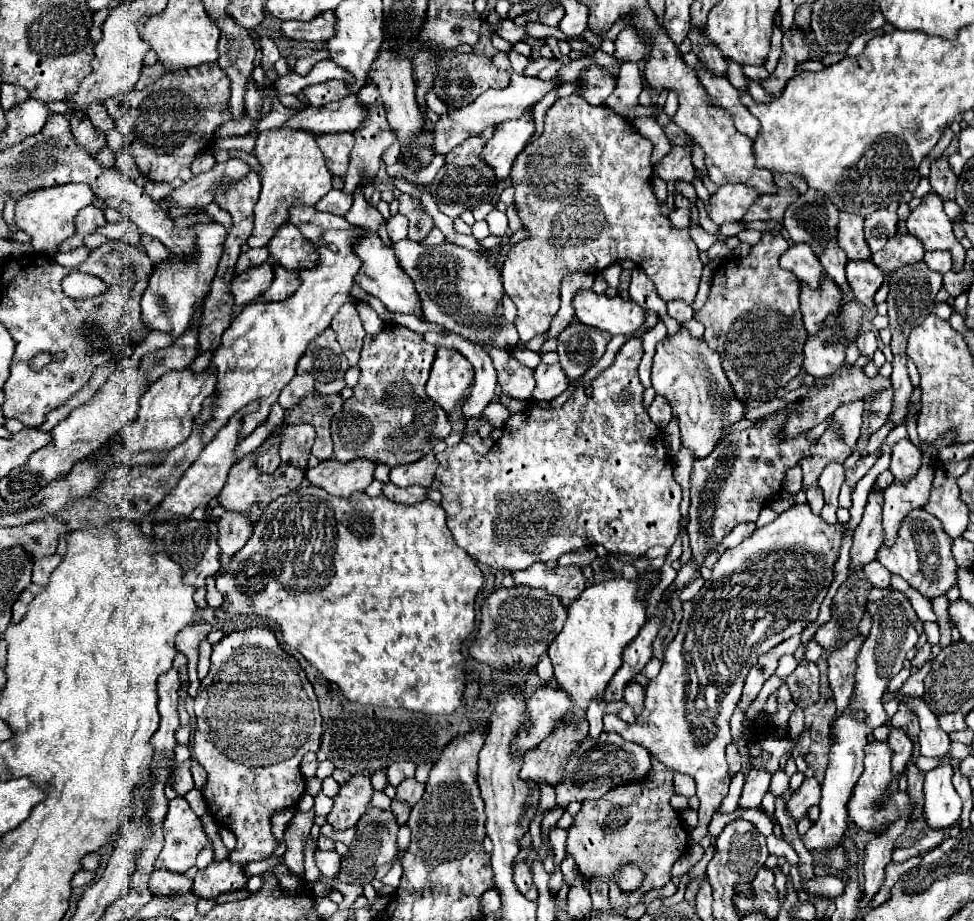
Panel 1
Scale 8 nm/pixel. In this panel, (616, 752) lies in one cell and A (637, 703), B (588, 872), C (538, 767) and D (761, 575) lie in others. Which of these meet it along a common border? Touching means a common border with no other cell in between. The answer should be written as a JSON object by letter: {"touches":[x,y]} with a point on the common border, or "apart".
{"A":"apart","B":{"touches":[622,784]},"C":{"touches":[568,760]},"D":{"touches":[630,740]}}

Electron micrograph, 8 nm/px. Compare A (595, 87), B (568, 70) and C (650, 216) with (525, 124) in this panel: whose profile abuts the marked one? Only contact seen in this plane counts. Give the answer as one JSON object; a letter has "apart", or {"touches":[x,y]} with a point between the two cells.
{"A":"apart","B":{"touches":[514,118]},"C":{"touches":[515,158]}}

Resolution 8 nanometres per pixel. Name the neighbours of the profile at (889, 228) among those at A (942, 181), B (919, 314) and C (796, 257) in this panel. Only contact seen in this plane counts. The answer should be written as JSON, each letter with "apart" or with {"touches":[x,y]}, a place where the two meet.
{"A":"apart","B":"apart","C":"apart"}

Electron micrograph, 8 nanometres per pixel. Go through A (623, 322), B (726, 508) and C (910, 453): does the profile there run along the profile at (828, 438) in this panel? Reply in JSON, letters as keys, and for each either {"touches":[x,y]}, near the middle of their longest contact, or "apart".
{"A":"apart","B":{"touches":[808,454]},"C":"apart"}

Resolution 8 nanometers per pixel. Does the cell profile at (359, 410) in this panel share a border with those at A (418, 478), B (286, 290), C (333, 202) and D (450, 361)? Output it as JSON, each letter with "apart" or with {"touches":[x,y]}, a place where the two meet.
{"A":{"touches":[412,462]},"B":"apart","C":"apart","D":{"touches":[425,385]}}

